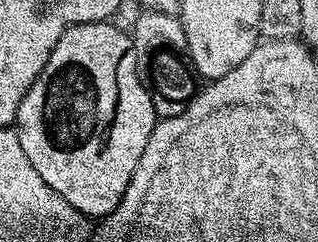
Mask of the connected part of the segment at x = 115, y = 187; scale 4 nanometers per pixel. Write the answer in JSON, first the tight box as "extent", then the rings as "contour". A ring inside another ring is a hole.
{"extent":[16,21,156,221],"contour":[[[110,21],[77,23],[66,28],[60,41],[56,41],[44,69],[18,106],[16,120],[18,140],[24,149],[24,157],[32,161],[32,169],[36,169],[36,173],[40,173],[40,177],[44,177],[49,187],[56,189],[72,209],[94,221],[111,215],[116,205],[120,205],[128,181],[132,173],[136,173],[140,157],[144,157],[144,145],[148,145],[156,122],[147,84],[142,84],[138,76],[140,60],[134,51],[133,38],[112,24]]]}

